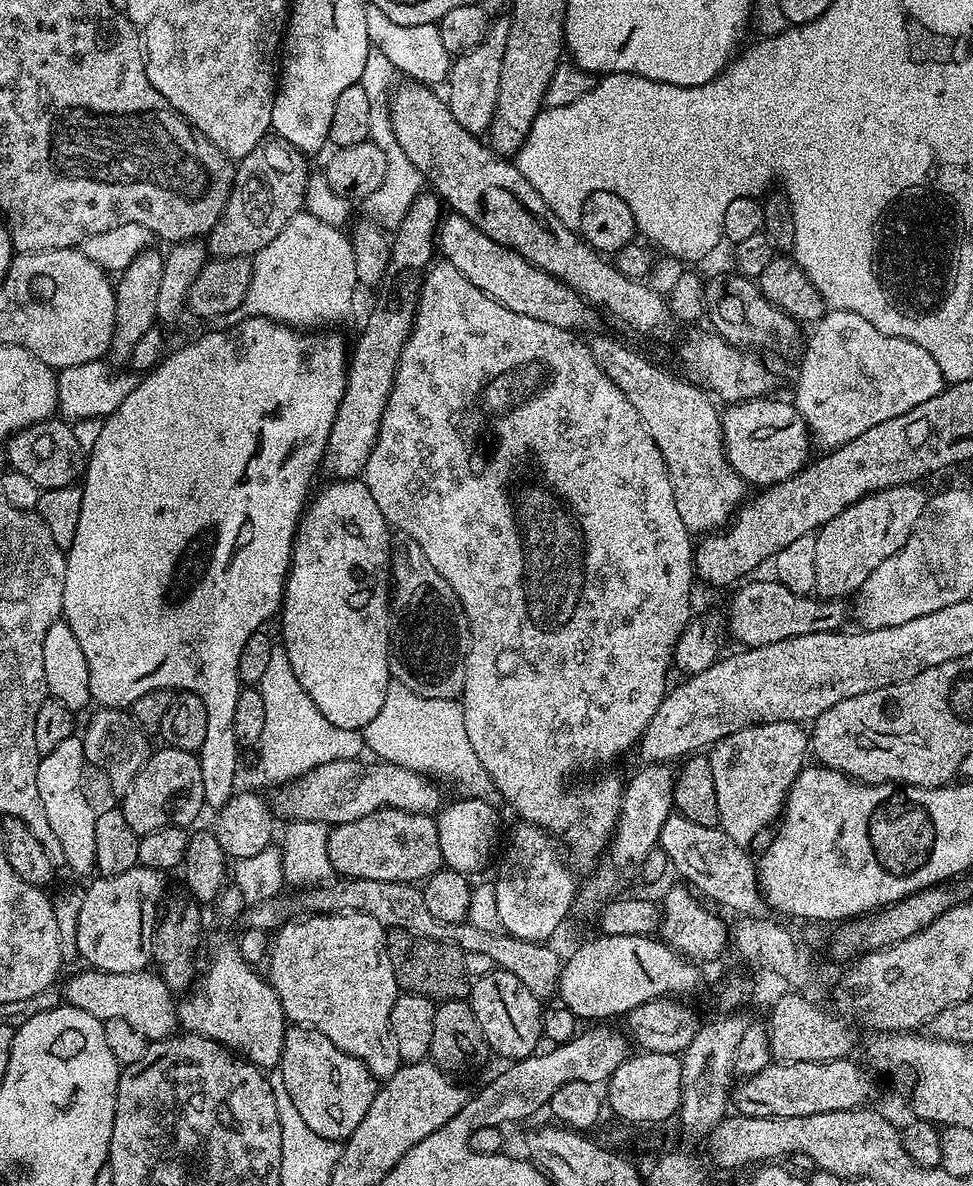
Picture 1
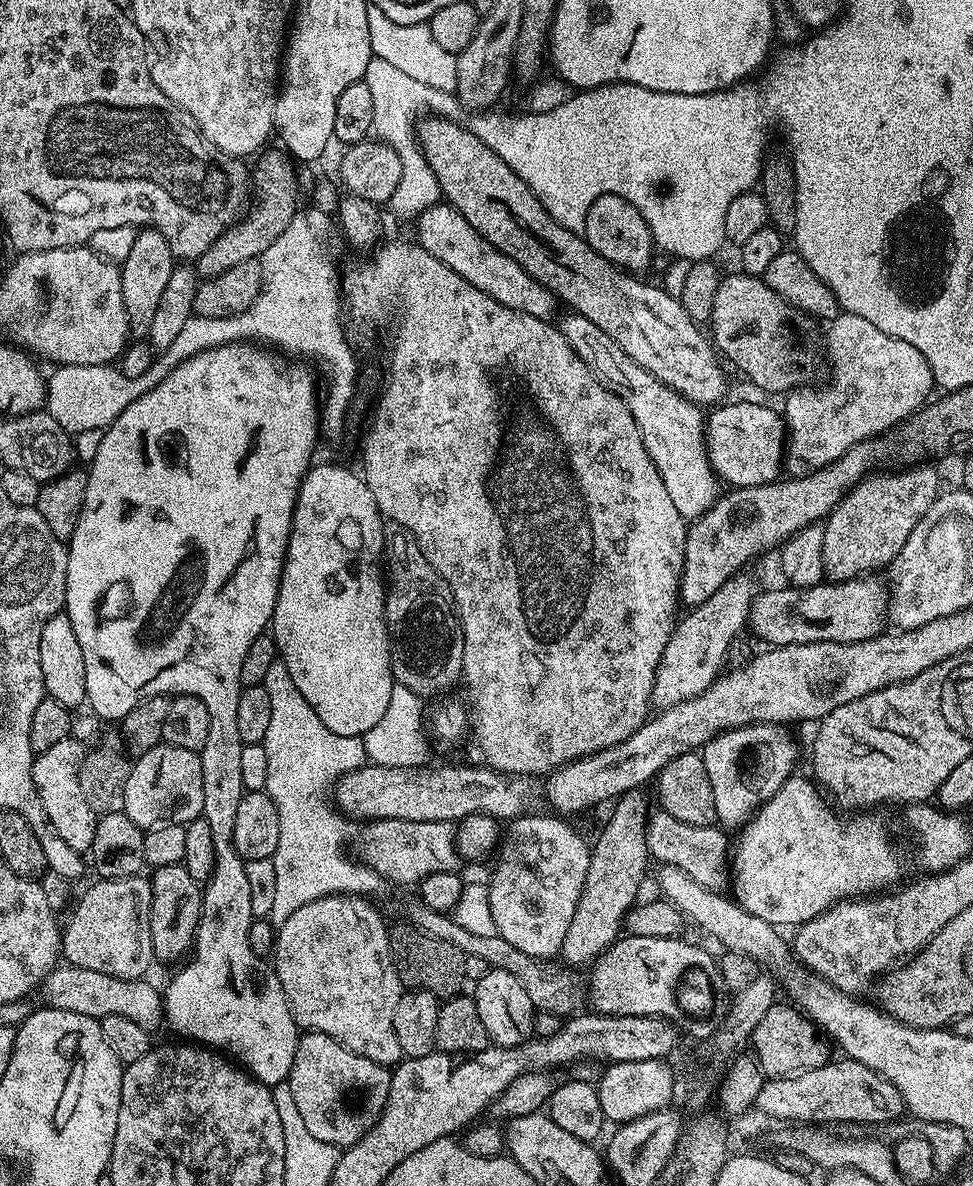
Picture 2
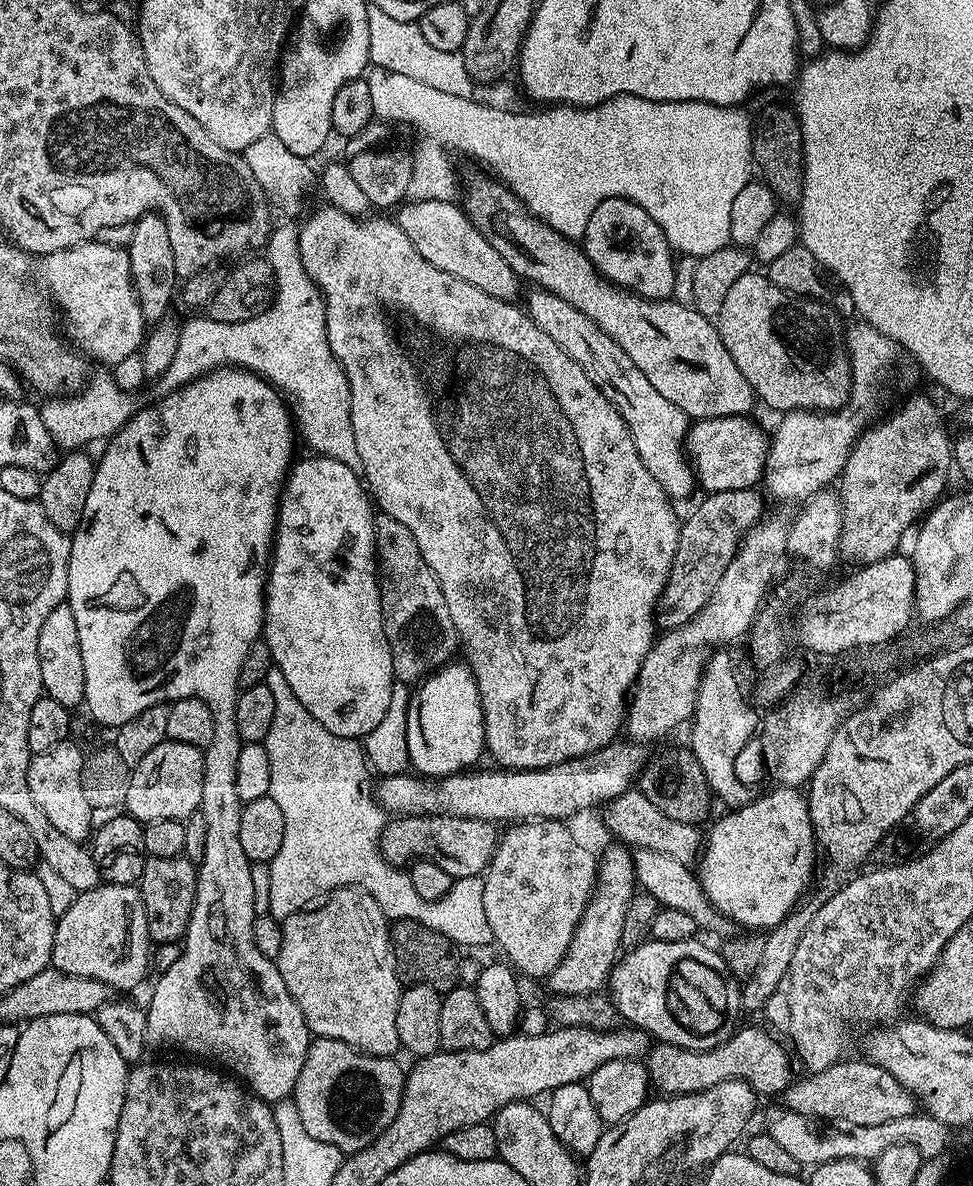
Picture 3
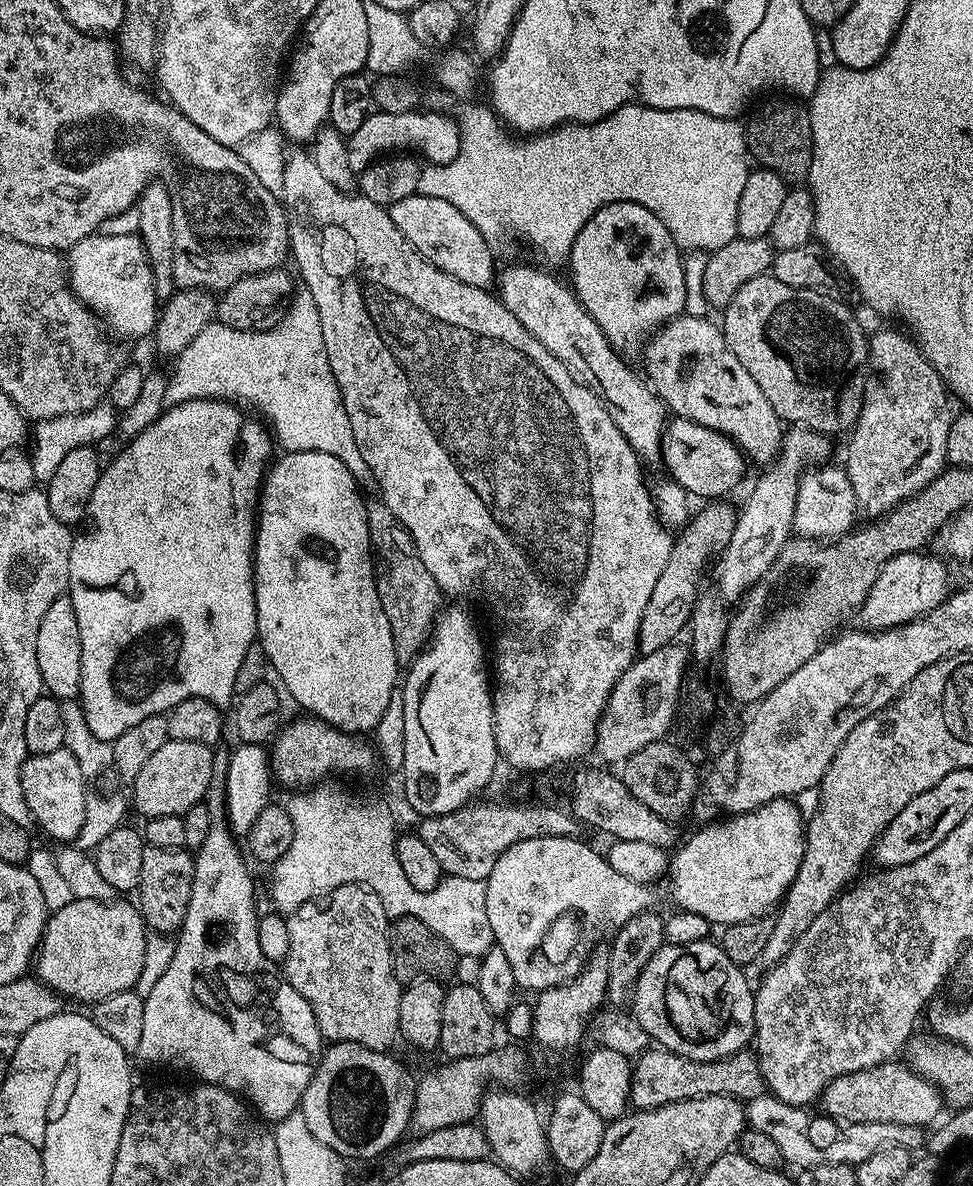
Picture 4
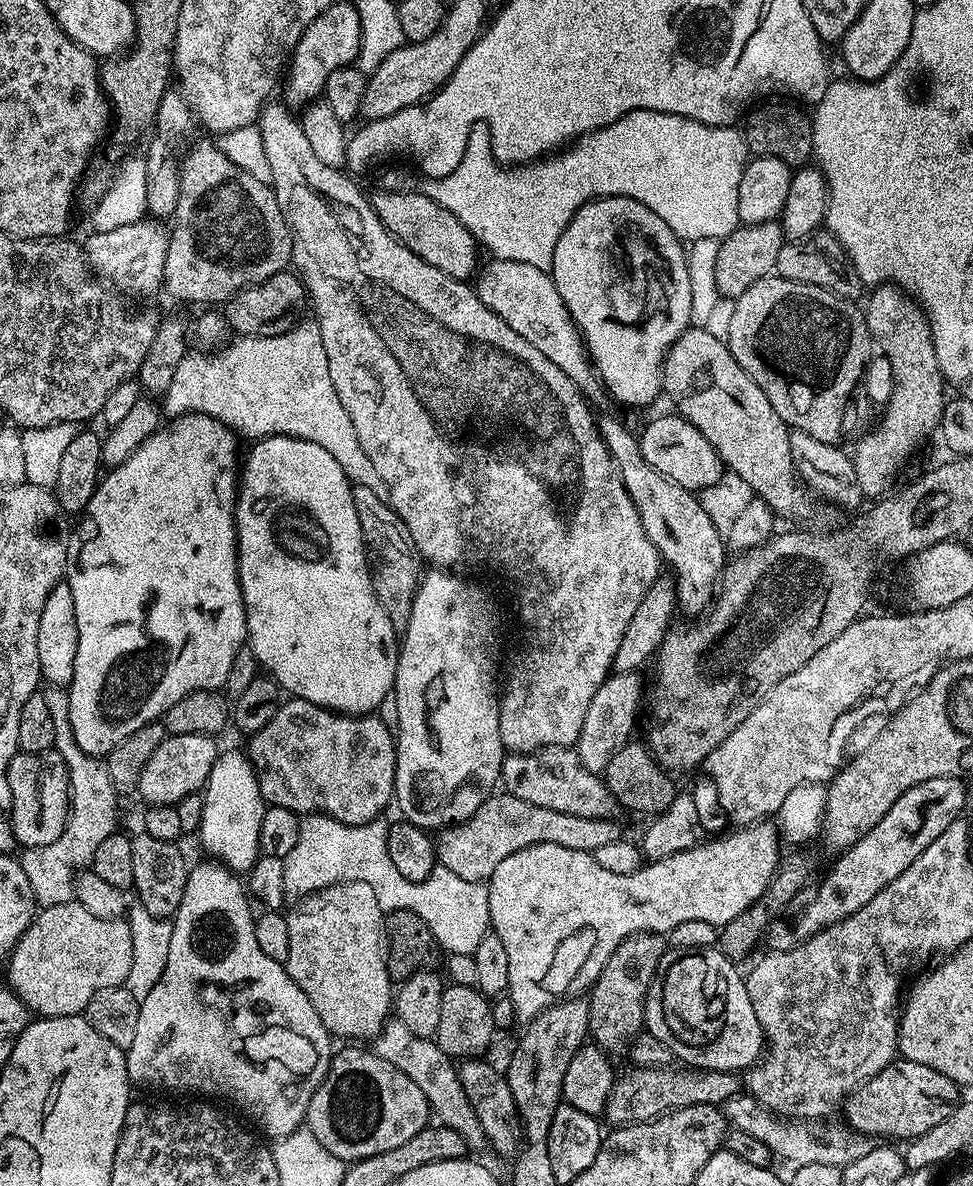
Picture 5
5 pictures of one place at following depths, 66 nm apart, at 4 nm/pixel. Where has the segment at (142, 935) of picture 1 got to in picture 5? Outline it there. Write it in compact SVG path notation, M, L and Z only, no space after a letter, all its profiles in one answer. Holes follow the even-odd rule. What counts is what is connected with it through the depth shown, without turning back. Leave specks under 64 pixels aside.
M75 902L40 908L32 919L32 925L24 931L22 938L16 943L16 949L8 958L7 983L37 1017L78 1016L99 992L121 987L125 983L130 972L133 947L131 926L127 919L98 918L97 915L90 914L86 906Z

